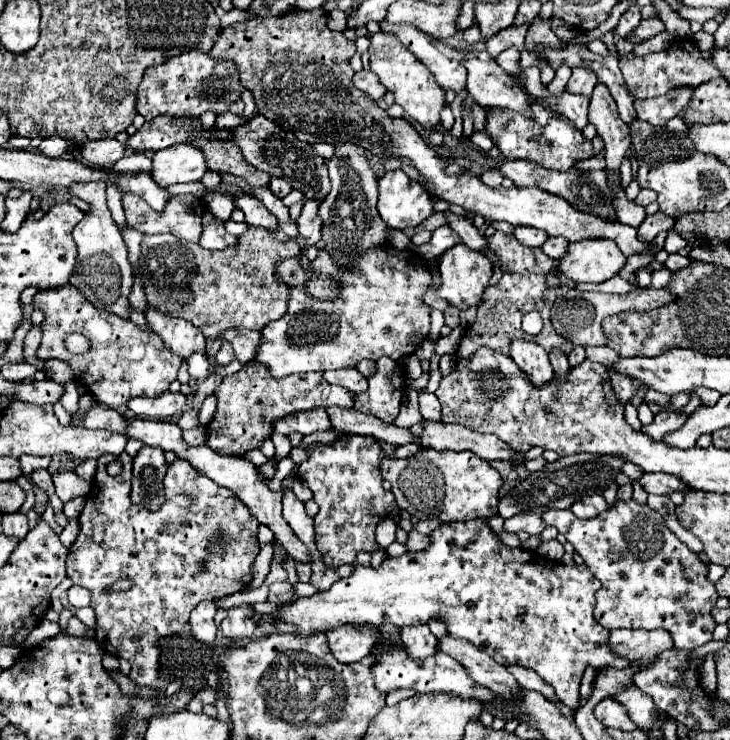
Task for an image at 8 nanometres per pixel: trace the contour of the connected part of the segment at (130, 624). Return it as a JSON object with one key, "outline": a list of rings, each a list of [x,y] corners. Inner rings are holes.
{"outline":[[[126,452],[120,454],[116,458],[118,462],[122,462],[122,472],[118,476],[110,476],[106,472],[106,466],[110,462],[114,462],[114,458],[110,454],[98,458],[98,472],[94,476],[94,490],[92,494],[86,496],[86,504],[84,504],[84,510],[80,514],[80,534],[76,538],[76,542],[70,546],[70,552],[68,552],[68,560],[66,560],[66,570],[68,570],[68,578],[78,584],[78,586],[84,586],[90,590],[92,594],[92,602],[90,606],[94,608],[96,612],[96,642],[100,644],[100,648],[108,654],[114,654],[114,656],[120,656],[120,658],[126,658],[130,664],[132,664],[132,672],[128,674],[136,684],[142,684],[142,686],[150,686],[150,688],[158,688],[158,686],[168,686],[174,676],[166,676],[162,678],[162,640],[168,638],[168,636],[188,636],[190,634],[190,612],[196,608],[198,602],[202,600],[220,600],[224,596],[230,596],[234,592],[240,590],[242,584],[248,584],[252,580],[252,562],[256,558],[256,554],[260,552],[260,544],[256,540],[256,532],[258,532],[258,520],[250,514],[250,510],[246,508],[246,504],[242,504],[242,500],[238,496],[234,496],[232,490],[226,490],[222,486],[218,486],[216,482],[212,482],[210,478],[198,474],[198,470],[194,470],[194,466],[190,466],[190,462],[182,460],[182,458],[176,458],[168,472],[166,472],[166,480],[164,480],[164,494],[166,494],[166,500],[162,504],[162,508],[158,512],[148,512],[144,506],[138,506],[134,504],[130,498],[131,493],[131,478],[132,478],[132,465],[133,458],[131,458]],[[200,560],[206,560],[206,570],[200,568]],[[120,578],[130,578],[134,582],[134,586],[128,590],[128,592],[108,592],[106,588],[112,586],[116,580]]]}

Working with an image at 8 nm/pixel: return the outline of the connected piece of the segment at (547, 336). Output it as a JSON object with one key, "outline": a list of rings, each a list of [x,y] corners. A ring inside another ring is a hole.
{"outline":[[[496,232],[494,236],[488,238],[488,250],[500,258],[500,268],[504,272],[502,280],[496,286],[490,286],[484,294],[484,302],[478,306],[478,316],[476,322],[464,330],[464,336],[460,340],[460,346],[456,350],[456,358],[470,358],[478,348],[486,346],[490,350],[498,350],[500,354],[510,352],[510,342],[514,340],[526,340],[526,342],[536,342],[540,344],[546,352],[560,350],[564,354],[570,354],[574,344],[560,336],[554,326],[550,324],[550,308],[554,300],[560,296],[560,292],[566,292],[574,288],[576,284],[570,282],[570,278],[560,274],[562,286],[560,288],[548,288],[546,286],[546,274],[548,272],[558,272],[558,262],[542,252],[542,248],[528,248],[522,246],[512,234]],[[530,310],[538,310],[544,318],[544,330],[538,336],[530,336],[522,330],[520,322],[522,316],[528,314]]]}

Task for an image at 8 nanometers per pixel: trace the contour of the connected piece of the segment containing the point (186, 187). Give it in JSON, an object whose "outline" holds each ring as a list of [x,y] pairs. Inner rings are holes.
{"outline":[[[202,182],[175,184],[166,187],[165,190],[172,192],[172,194],[196,194],[198,198],[204,198],[206,194],[210,194],[210,192],[212,192],[212,190],[208,190]]]}

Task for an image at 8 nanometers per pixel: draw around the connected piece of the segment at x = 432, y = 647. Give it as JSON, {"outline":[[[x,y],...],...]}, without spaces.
{"outline":[[[404,626],[400,630],[400,638],[402,644],[406,648],[406,652],[410,654],[410,658],[420,660],[420,658],[428,658],[430,654],[436,654],[436,636],[430,632],[430,628],[424,626]]]}

